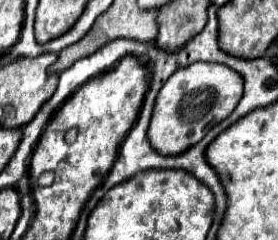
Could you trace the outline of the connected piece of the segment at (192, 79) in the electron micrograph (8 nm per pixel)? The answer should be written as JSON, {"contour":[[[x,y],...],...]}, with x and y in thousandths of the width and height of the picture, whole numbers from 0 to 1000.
{"contour":[[[701,263],[687,279],[644,288],[572,379],[572,413],[558,421],[558,463],[550,463],[550,496],[543,496],[543,529],[536,529],[536,579],[543,604],[572,629],[572,638],[644,638],[665,629],[680,604],[701,604],[730,579],[730,563],[773,521],[788,513],[788,496],[809,496],[845,438],[860,429],[874,396],[874,321],[838,296],[831,279],[802,279],[795,263]]]}

